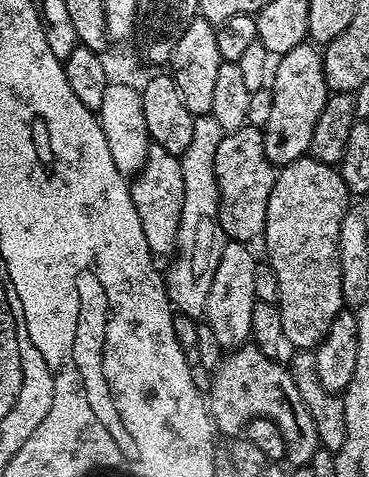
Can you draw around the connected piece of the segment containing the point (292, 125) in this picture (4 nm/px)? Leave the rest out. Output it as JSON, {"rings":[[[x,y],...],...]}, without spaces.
{"rings":[[[305,41],[290,49],[290,53],[279,56],[274,63],[270,90],[274,97],[274,109],[270,112],[270,121],[266,121],[262,130],[266,157],[273,167],[279,169],[308,154],[314,125],[318,125],[318,113],[322,113],[328,100],[330,92],[324,80],[321,52],[311,42]]]}

